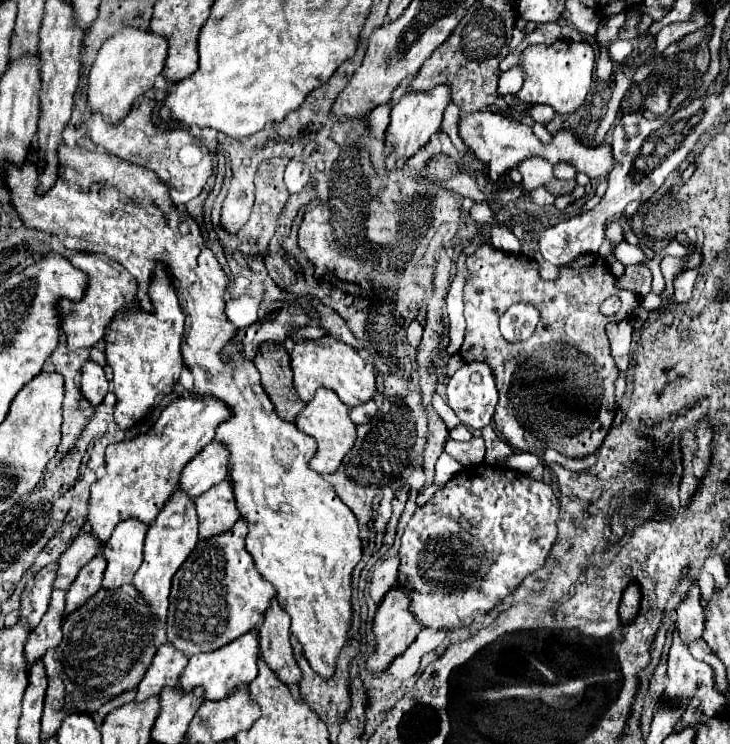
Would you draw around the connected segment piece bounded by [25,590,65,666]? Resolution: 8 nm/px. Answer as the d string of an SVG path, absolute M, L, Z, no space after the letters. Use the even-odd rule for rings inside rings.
M53 590L49 610L41 618L39 626L31 630L27 646L25 646L25 660L31 666L35 660L43 658L49 648L57 648L61 644L61 622L65 614L65 592Z

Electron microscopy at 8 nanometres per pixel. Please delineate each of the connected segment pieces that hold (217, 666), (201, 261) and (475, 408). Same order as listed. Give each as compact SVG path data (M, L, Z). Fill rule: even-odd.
M253 628L253 632L247 632L245 636L239 636L237 640L209 652L209 654L197 654L189 658L189 664L185 672L179 676L179 686L185 692L191 692L195 686L203 686L207 700L221 700L225 698L235 686L249 684L257 676L257 660L259 660L259 632Z
M62 143L58 148L59 158L59 176L57 176L57 182L49 188L49 192L45 194L39 194L37 188L39 188L39 164L37 164L37 158L35 156L29 156L21 166L15 166L11 162L5 164L5 172L3 172L3 182L5 182L5 188L9 190L9 196L11 196L11 204L13 208L17 208L17 214L21 218L21 222L27 226L27 228L33 228L33 230L39 230L43 234L49 234L49 236L57 236L61 240L61 244L75 252L75 250L85 250L85 252L103 252L105 256L109 256L113 262L119 262L135 280L137 280L137 302L143 310L151 310L151 300L147 296L147 288L149 288L149 280L151 280L151 272L153 272L153 266L157 260L161 260L167 268L169 268L169 276L171 276L171 282L175 286L175 292L179 296L179 306L185 314L185 336L183 336L183 358L187 362L187 366L191 368L193 376L195 376L195 388L193 388L193 394L197 396L215 396L219 400L223 400L225 404L229 404L229 408L233 408L233 420L227 420L225 424L221 424L217 428L217 434L215 434L215 440L219 442L225 442L227 448L229 448L229 462L231 462L231 470L229 470L229 480L233 482L233 490L235 490L235 500L237 500L237 508L241 512L241 516L247 520L249 524L249 534L247 534L247 552L253 556L255 560L255 566L257 570L261 572L261 576L271 582L277 590L277 602L281 604L281 608L291 616L291 634L295 634L295 638L299 640L299 644L303 646L303 654L305 658L309 660L311 668L321 674L323 678L329 678L333 676L335 672L335 664L337 664L337 656L339 652L345 648L345 644L349 642L349 628L351 628L351 618L353 618L353 608L351 608L351 594L353 594L353 588L351 588L351 574L353 574L353 568L357 566L357 562L361 560L361 554L363 554L363 544L361 544L361 538L359 538L359 526L357 526L357 518L353 516L353 512L339 500L339 496L335 494L333 486L329 486L321 474L309 470L309 460L315 456L317 452L317 444L311 436L307 436L305 432L301 432L293 422L297 418L297 412L301 412L301 408L305 406L305 402L297 396L297 390L293 388L293 370L291 370L291 358L289 358L289 352L285 350L285 346L275 346L275 344L261 344L259 348L259 354L255 356L255 364L247 358L243 358L239 352L235 352L231 356L231 364L225 366L219 358L219 352L223 350L223 346L237 334L235 326L227 320L225 316L225 292L227 292L227 276L225 272L221 270L215 254L205 246L205 238L197 226L197 222L181 208L177 208L171 198L169 198L169 190L165 188L165 184L157 182L155 174L151 170L145 170L133 162L127 162L127 160L121 160L119 156L113 156L113 154L107 154L107 152L89 152L89 150L83 150L77 146L70 147ZM60 162L73 162L73 168L67 168L67 163ZM275 408L277 408L277 414L283 418L279 418L275 414Z
M465 362L449 380L447 384L447 398L449 398L449 406L455 410L455 414L461 418L461 422L465 426L469 426L471 430L481 430L485 428L495 412L497 406L497 380L493 376L493 372L489 370L489 364L485 362Z

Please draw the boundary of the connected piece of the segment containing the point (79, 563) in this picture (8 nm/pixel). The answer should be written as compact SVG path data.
M87 530L81 532L79 536L75 536L75 540L71 542L71 546L67 548L67 552L61 556L59 560L59 572L57 572L57 580L55 580L55 588L67 590L73 580L77 578L79 570L99 552L103 550L101 542L95 540L95 536Z

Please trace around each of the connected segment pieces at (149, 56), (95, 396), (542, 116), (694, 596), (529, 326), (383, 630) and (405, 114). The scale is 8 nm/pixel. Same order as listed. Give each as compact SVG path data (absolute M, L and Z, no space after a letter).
M125 26L117 30L101 46L93 68L89 72L89 106L93 112L101 112L105 122L117 122L131 110L135 98L147 94L153 88L153 80L163 72L167 60L169 42L165 36Z
M89 360L89 362L83 366L81 374L83 374L83 378L81 378L81 382L79 382L79 390L83 392L83 396L85 396L93 406L99 406L99 404L103 402L107 390L109 390L109 382L107 382L107 378L105 378L103 368L101 368L97 362Z
M535 104L529 114L531 114L531 118L533 118L535 122L541 122L541 124L549 124L549 122L555 118L553 108L547 106L547 104Z
M693 588L687 596L687 600L677 608L677 622L679 638L683 644L693 644L701 640L703 630L705 630L705 614L701 606L701 594L699 588Z
M520 302L513 304L499 320L501 334L507 342L515 344L521 340L531 338L535 332L535 326L539 322L539 311L529 303Z
M395 586L387 592L377 610L373 632L377 650L367 662L367 668L371 672L381 672L395 656L403 654L421 632L421 624L417 624L409 612L409 586L405 586L405 592Z
M439 84L429 92L409 90L391 110L391 124L385 132L385 138L393 144L399 160L411 158L435 132L441 130L441 120L445 108L451 104L451 88L447 84Z

